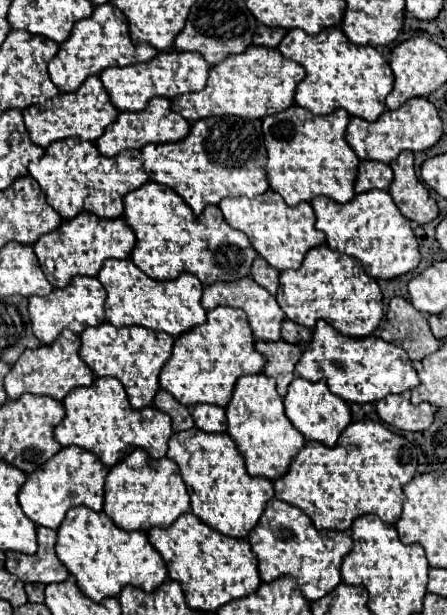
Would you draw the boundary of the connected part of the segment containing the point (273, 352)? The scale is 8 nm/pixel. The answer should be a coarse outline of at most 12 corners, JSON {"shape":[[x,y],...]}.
{"shape":[[257,341],[267,357],[263,373],[283,397],[295,377],[301,349],[283,341]]}

